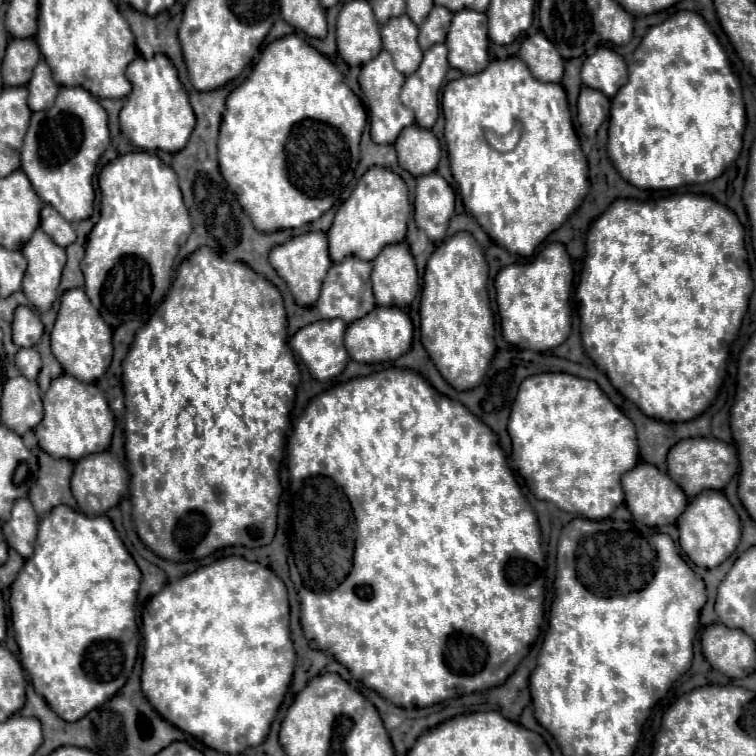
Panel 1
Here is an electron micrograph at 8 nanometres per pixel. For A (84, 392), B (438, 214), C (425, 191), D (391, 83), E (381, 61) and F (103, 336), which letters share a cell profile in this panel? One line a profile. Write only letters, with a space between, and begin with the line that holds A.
A
B C
D E
F

